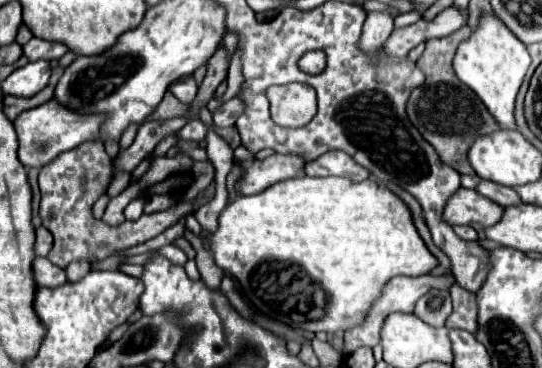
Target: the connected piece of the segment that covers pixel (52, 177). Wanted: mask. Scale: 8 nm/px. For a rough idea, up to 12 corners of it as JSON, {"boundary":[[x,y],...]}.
{"boundary":[[83,142],[39,172],[49,260],[67,268],[143,244],[193,202],[107,226],[93,204],[113,160]]}

